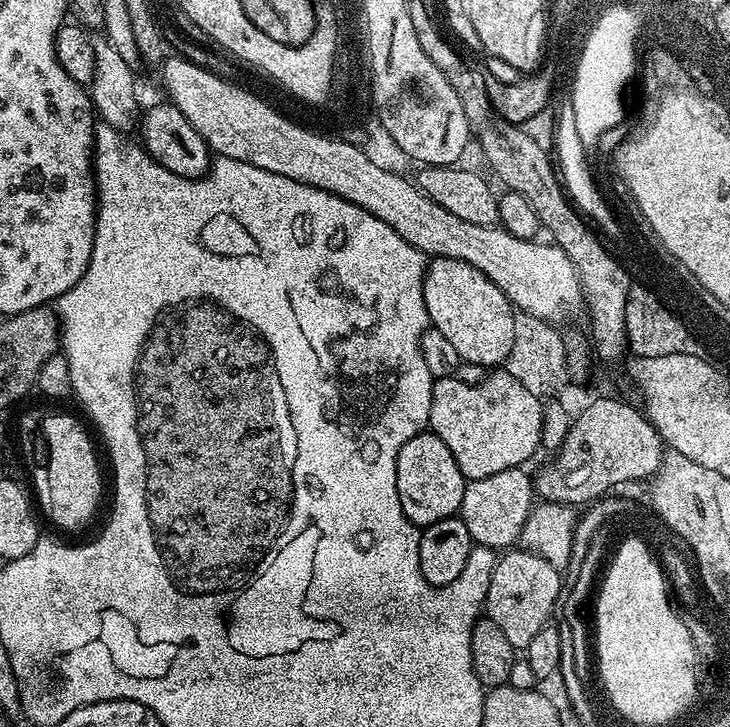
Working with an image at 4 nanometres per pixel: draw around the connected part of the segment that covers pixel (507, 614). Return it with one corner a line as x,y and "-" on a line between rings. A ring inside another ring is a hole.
505,551
497,559
494,570
490,574
490,586
486,590
483,611
486,613
487,619
492,620
494,626
498,626
498,630
502,630
502,634
506,634
512,648
527,650
530,641
534,639
534,634
538,634
538,630
542,630
550,623
553,619
552,611
555,608
557,611
558,601
562,596
562,572
561,569
555,568
549,560
542,558
536,552
516,551

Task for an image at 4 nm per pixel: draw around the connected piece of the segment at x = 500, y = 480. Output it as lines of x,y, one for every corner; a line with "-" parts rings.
523,467
498,470
498,474
490,474
490,478
478,478
465,483
462,494
462,506
459,510
460,521
470,530
473,545
493,550
508,550
520,539
520,532
528,520
529,513
534,507
534,480
524,473

